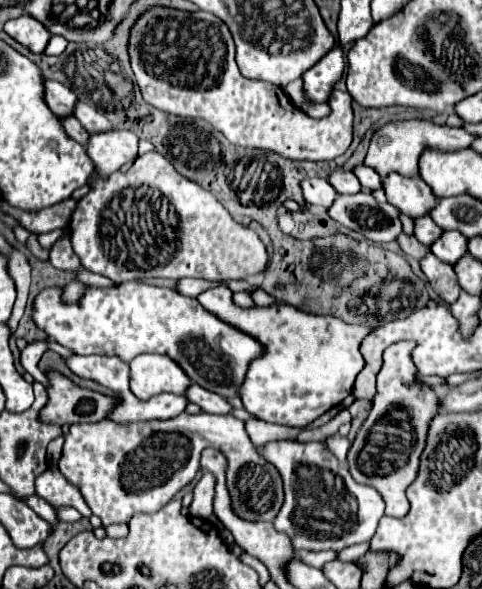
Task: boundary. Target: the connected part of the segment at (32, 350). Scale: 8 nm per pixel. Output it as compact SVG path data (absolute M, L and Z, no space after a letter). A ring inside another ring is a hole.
M36 341L36 343L28 343L28 345L26 345L26 349L24 349L22 355L20 355L20 363L22 363L22 367L24 367L36 381L40 381L40 383L44 383L44 385L46 385L46 377L44 377L44 373L38 369L38 361L40 361L42 353L46 350L53 350L64 358L73 355L69 349L58 343L52 343L52 341Z

